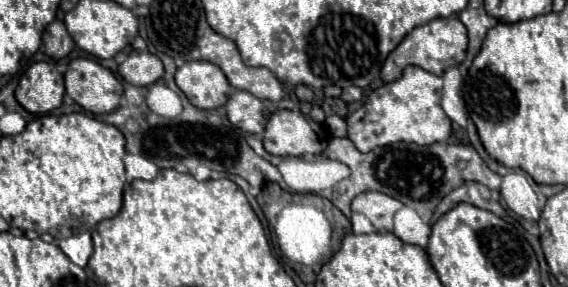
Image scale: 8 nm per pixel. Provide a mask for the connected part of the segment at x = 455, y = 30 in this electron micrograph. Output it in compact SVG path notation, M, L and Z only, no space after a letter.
M450 16L450 18L436 18L428 24L416 26L386 58L382 70L380 70L380 78L382 82L392 82L396 80L402 70L410 64L416 64L436 76L442 76L442 72L446 72L448 68L460 66L462 60L466 58L466 48L468 48L468 36L466 36L466 28L464 24L458 20L458 16Z

